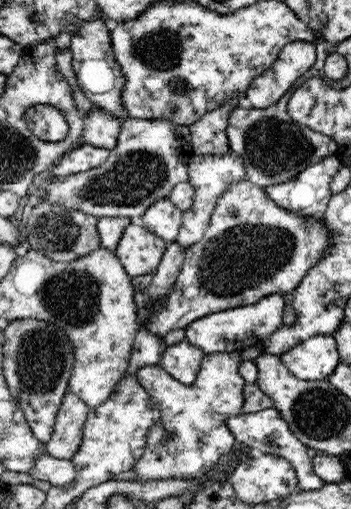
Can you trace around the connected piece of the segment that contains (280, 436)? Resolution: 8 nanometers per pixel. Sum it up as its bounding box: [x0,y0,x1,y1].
[227,408,324,491]

